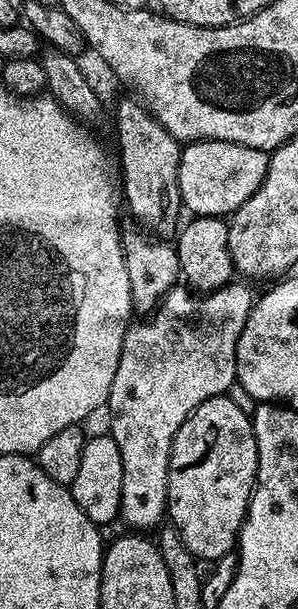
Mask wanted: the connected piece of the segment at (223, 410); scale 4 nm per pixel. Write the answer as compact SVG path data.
M229 395L217 396L195 410L180 426L170 451L168 474L168 520L177 530L184 546L199 561L217 562L235 551L238 534L246 521L246 509L250 506L250 494L258 479L258 447L254 437L251 417L244 414L230 401Z

